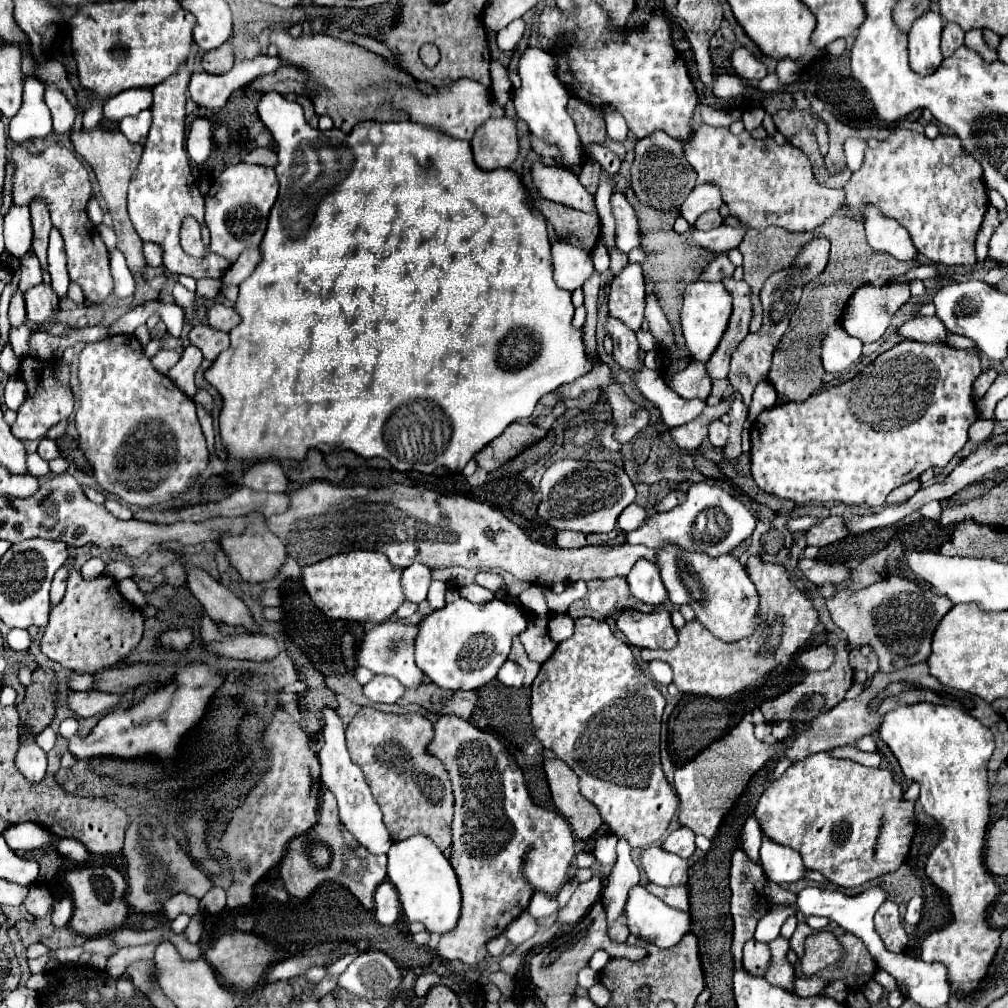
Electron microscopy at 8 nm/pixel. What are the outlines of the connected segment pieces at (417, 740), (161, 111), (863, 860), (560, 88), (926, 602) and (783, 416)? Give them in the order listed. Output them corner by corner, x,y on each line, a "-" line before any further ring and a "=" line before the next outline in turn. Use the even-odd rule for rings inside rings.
362,707
346,727
346,743
352,761
364,771
372,795
384,813
384,825
392,841
422,833
444,851
452,843
450,825
454,795
442,761
428,753
432,737
434,725
422,715
394,715
372,707
=
184,61
174,75
170,75
162,85
156,85
152,89
154,123
148,133
148,139
144,141
142,161
130,181
128,213
140,239
158,243
164,249
164,267
170,273
190,275
194,279
202,279
202,277
222,279
232,265
230,259
224,259
220,255
208,255
204,259
194,259
182,251
180,235
178,235
180,223
188,215
196,217
200,225
204,223
204,197
202,193
198,193
198,185
196,185
196,179
192,177
190,159
186,151
184,119
186,119
186,87
188,87
190,75
192,71
188,63
=
816,753
794,763
760,797
756,817
762,831
776,843
800,851
804,865
820,871
838,887
858,887
900,865
876,865
876,843
888,799
904,799
902,787
888,769
864,767
850,759
=
526,47
518,61
518,75
520,75
520,87
514,91
514,107
516,107
518,117
528,123
530,131
536,137
542,137
544,141
560,149
562,157
554,161
556,165
566,167
566,169
572,169
574,165
582,165
584,163
582,145
574,129
574,121
570,119
566,111
566,103
570,95
554,73
554,57
542,51
540,47
=
890,575
880,583
860,589
860,593
838,593
838,597
826,601
826,605
832,621
846,633
852,647
870,645
874,649
880,659
880,671
884,673
926,661
932,633
940,617
952,609
948,597
922,589
916,581
900,575
=
902,341
878,355
854,379
814,393
802,403
790,401
760,413
750,427
752,477
766,493
794,503
840,501
882,507
890,491
918,479
926,469
946,467
964,447
968,427
976,421
972,383
980,373
980,357
974,349
962,351
942,343

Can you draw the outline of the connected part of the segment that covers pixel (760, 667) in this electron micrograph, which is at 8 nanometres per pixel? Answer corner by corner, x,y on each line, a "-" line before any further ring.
750,557
746,571
758,589
762,613
762,625
752,637
738,641
738,645
724,645
724,641
718,641
700,621
692,621
678,631
678,645
674,649
642,649
642,659
660,659
672,667
674,685
682,693
724,699
732,693
740,693
746,687
758,685
760,679
768,675
776,665
788,661
810,639
814,627
818,625
816,609
806,599
806,595
788,581
786,569
782,565
766,563
760,557

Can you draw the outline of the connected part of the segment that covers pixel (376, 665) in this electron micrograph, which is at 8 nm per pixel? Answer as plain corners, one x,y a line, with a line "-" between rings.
380,623
370,629
362,641
362,651
358,651
358,665
374,671
376,675
396,677
404,687
416,689
424,681
424,673
414,663
414,640
419,624
402,625
402,623

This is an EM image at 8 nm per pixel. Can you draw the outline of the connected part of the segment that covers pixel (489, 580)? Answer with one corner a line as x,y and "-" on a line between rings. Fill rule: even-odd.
480,571
478,577
476,577
476,583
486,587
486,589
490,589
490,591
494,591
494,593
504,591
502,589
502,579
496,573
490,573
490,571

